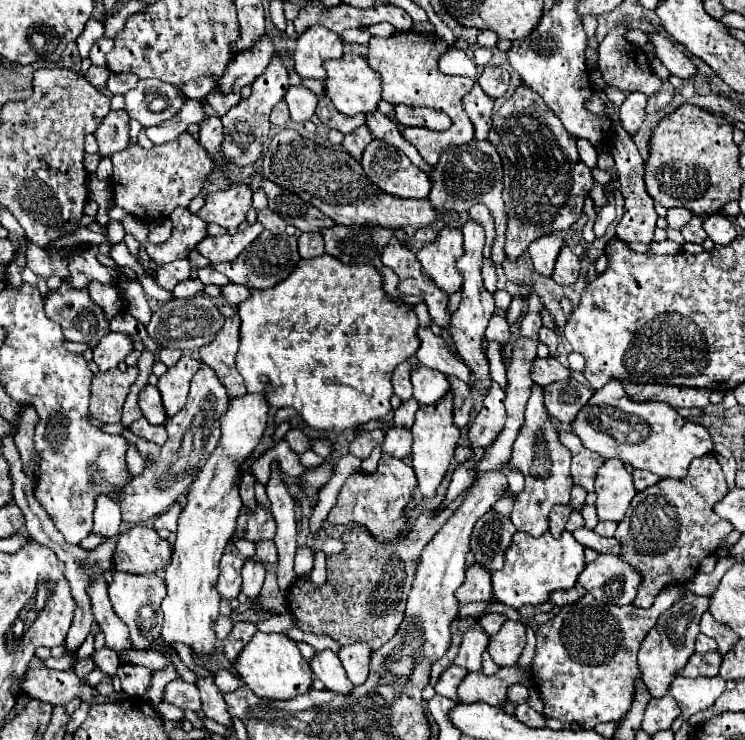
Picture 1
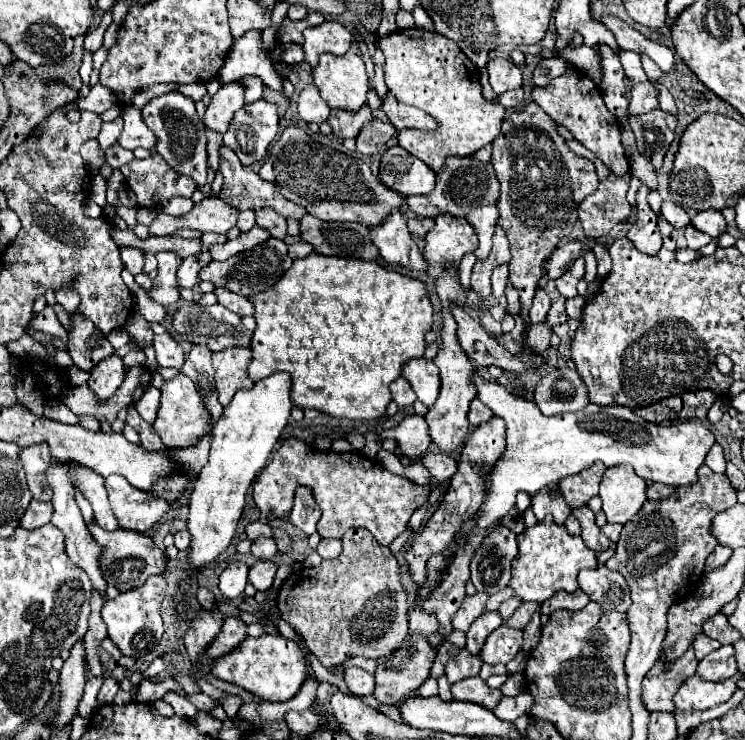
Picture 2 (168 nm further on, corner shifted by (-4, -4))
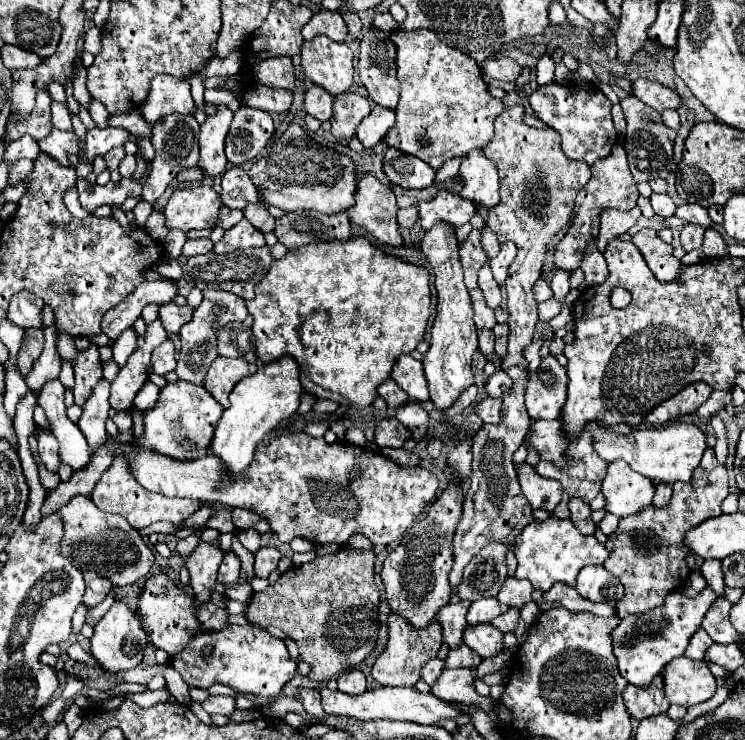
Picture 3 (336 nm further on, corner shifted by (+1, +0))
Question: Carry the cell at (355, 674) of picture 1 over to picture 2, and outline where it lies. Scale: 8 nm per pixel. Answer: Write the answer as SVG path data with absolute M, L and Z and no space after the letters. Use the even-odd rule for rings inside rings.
M349 667L345 671L345 683L349 687L349 691L353 695L359 695L359 697L365 697L365 695L371 695L373 689L375 689L375 679L371 673L367 673L365 669L361 667Z

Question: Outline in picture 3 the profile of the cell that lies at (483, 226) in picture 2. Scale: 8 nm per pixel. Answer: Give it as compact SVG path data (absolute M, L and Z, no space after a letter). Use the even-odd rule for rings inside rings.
M472 149L462 157L460 165L460 181L462 191L460 195L486 205L488 209L500 201L500 177L496 165L482 153L482 149Z

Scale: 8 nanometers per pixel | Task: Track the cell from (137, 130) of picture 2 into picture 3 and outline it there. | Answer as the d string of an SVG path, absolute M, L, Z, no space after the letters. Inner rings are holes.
M108 127L108 129L92 129L86 133L84 139L84 159L88 163L92 163L96 157L108 153L110 149L124 145L128 141L128 131L126 129L116 129L116 127Z

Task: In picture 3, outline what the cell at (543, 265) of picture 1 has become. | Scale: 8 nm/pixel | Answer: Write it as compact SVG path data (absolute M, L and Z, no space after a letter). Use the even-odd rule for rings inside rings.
M614 145L610 157L606 157L602 161L596 161L590 169L592 169L592 179L582 189L582 193L578 193L578 197L576 197L572 225L570 225L568 233L564 235L564 239L556 245L556 251L554 251L554 263L558 267L562 267L562 269L568 269L568 271L574 271L574 269L580 267L582 257L586 253L588 241L598 235L598 229L600 229L600 213L604 213L606 209L630 211L636 205L636 199L638 199L636 181L632 179L632 173L628 169L626 151L624 151L622 145Z

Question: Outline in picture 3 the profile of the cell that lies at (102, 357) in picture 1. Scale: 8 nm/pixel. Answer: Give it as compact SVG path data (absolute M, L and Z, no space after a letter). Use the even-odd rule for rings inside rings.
M100 379L98 385L94 387L92 397L82 407L82 417L76 423L92 449L98 449L100 445L106 443L104 423L108 419L108 409L110 409L108 397L110 397L110 383Z

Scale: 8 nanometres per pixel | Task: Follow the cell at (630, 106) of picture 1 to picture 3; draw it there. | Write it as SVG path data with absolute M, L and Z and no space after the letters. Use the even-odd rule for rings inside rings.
M636 79L634 81L634 95L656 109L658 113L666 109L680 109L684 105L684 99L670 87L664 87L660 81L648 81L648 79Z

